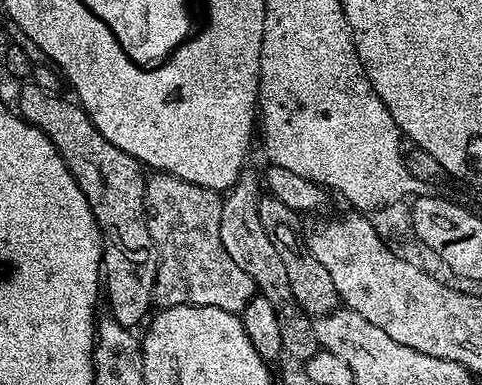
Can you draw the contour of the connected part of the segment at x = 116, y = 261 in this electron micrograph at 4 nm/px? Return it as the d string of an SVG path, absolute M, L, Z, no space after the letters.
M33 83L24 84L27 85L20 89L18 112L25 121L29 121L30 124L38 127L50 138L62 155L66 167L74 175L78 187L82 187L82 191L94 211L94 219L100 228L100 237L104 240L102 281L106 286L108 311L119 325L132 329L140 320L143 322L149 316L148 308L153 308L154 305L152 296L156 282L156 244L150 239L148 220L144 214L145 170L139 161L134 160L130 155L126 155L126 151L114 147L114 143L110 143L110 139L106 139L100 134L98 127L89 119L88 110L83 105L72 99L67 101L64 95L47 93L42 87Z

